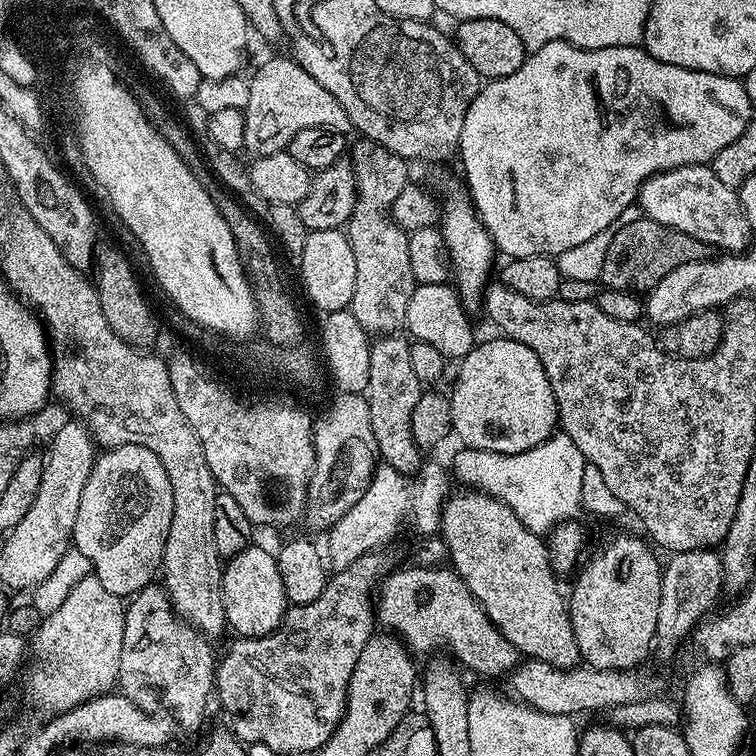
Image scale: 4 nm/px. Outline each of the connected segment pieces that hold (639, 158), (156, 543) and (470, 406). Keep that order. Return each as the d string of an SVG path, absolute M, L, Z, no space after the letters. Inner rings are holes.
M565 40L546 42L546 46L535 49L514 74L506 74L506 78L487 81L480 92L470 102L470 110L466 110L466 122L462 122L462 134L458 157L464 167L463 183L472 198L472 205L480 215L482 226L490 234L495 251L505 252L508 258L530 258L531 256L561 256L574 246L582 246L582 242L590 242L602 230L612 228L619 221L627 208L633 207L639 197L640 188L654 174L674 170L691 164L708 164L722 150L722 146L730 146L748 123L754 118L754 106L750 98L746 98L743 83L734 76L719 76L709 72L690 70L682 66L670 66L666 62L658 62L643 47L610 46L609 48L579 48Z
M142 446L116 447L103 451L92 467L82 499L78 504L78 515L72 531L73 547L85 554L93 567L93 575L102 586L121 598L136 595L155 579L163 563L166 534L173 518L173 486L166 475L165 467L153 451Z
M499 339L488 340L485 344L477 343L459 361L456 385L450 391L452 432L460 435L459 443L463 447L477 448L481 454L509 456L522 450L530 450L543 440L549 440L557 431L558 417L554 390L550 390L550 378L546 378L546 370L542 370L538 354L534 354L530 346L522 346L522 342Z

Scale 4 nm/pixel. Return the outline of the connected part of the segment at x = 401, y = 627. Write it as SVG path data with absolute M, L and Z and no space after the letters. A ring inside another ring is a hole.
M409 566L401 572L391 572L383 577L378 588L378 599L374 604L376 619L388 627L385 629L395 633L413 653L436 654L439 648L449 648L457 661L460 659L470 671L481 672L484 676L500 676L503 672L505 675L517 667L515 646L506 642L474 594L470 594L466 582L462 582L460 575L451 567Z

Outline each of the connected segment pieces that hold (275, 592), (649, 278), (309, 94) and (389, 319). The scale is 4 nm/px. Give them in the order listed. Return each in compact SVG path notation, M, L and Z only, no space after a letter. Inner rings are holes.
M256 547L242 550L223 565L224 609L228 628L236 631L237 637L268 636L284 623L284 614L290 607L286 590L282 590L282 577L278 575L275 555Z
M641 218L629 224L620 224L612 233L612 241L606 250L606 262L602 262L599 283L604 288L647 294L652 291L654 286L658 286L658 282L662 282L662 278L666 278L666 274L670 274L670 270L697 259L696 248L698 249L698 242L694 238L690 238L690 234L682 234L682 230L662 226L662 222Z
M276 56L268 60L248 80L250 102L243 108L246 122L246 138L244 148L252 151L253 157L272 155L283 152L288 144L302 130L325 128L345 134L353 131L346 110L342 110L342 102L322 86L315 78L297 64L295 59Z
M356 138L353 144L351 141L350 156L351 152L350 167L356 175L356 205L346 225L346 235L354 250L356 277L350 310L369 334L379 338L404 328L406 306L410 306L410 294L414 294L417 285L414 269L410 267L408 233L400 229L392 217L394 198L410 183L410 164L373 140Z

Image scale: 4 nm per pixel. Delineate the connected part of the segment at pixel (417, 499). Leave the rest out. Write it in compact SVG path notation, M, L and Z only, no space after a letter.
M377 463L376 473L370 478L370 486L366 486L366 494L362 494L362 498L358 498L358 502L354 502L354 506L350 506L350 510L346 510L346 514L342 514L342 518L338 518L338 522L327 529L326 556L331 567L336 570L345 568L350 566L350 562L384 546L380 544L398 535L400 527L411 516L421 516L424 520L431 516L432 519L439 517L444 511L444 502L450 495L448 480L450 481L450 472L445 465L443 468L440 464L425 463L419 475L413 478L394 470L394 466Z

